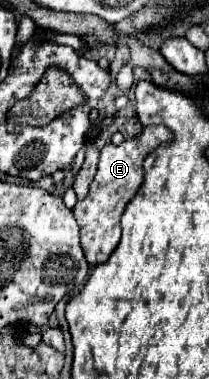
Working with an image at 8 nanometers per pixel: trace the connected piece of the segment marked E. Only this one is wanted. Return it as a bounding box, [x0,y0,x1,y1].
[73,127,169,265]

